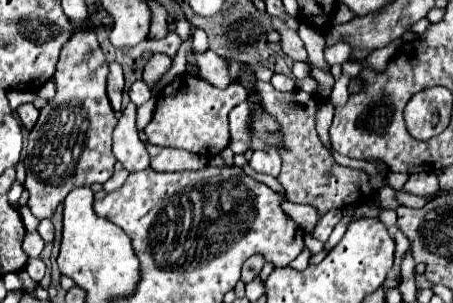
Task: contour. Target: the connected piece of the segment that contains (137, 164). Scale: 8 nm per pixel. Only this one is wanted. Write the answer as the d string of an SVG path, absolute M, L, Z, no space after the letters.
M128 103L122 111L122 117L118 119L118 125L112 133L112 149L116 159L124 165L128 171L142 171L150 167L150 159L146 153L144 143L138 137L136 129L136 105Z

